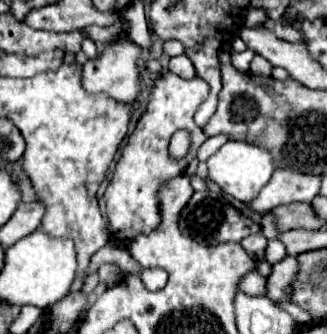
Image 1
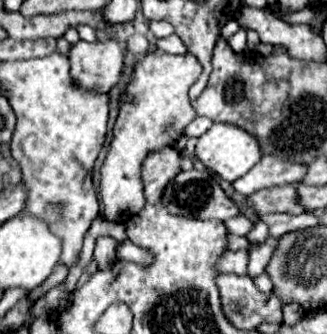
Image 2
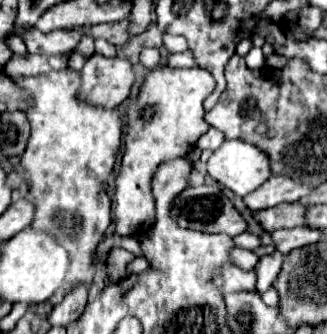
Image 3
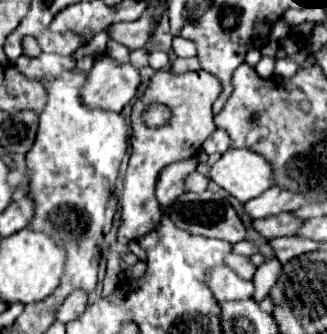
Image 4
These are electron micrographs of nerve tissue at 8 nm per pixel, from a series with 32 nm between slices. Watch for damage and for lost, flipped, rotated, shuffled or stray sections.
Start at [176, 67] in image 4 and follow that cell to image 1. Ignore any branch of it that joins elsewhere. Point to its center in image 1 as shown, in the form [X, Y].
[182, 65]

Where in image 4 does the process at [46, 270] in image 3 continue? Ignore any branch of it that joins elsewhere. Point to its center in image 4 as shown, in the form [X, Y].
[28, 268]

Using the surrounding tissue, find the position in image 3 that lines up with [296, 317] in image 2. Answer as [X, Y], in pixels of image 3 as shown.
[306, 333]

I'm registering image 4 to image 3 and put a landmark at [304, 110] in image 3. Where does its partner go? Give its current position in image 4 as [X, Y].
[312, 120]

